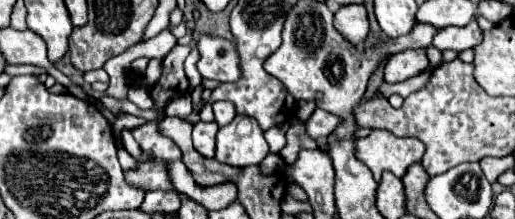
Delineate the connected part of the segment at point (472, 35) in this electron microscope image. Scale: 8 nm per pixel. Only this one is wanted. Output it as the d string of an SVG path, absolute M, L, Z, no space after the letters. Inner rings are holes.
M477 20L469 22L463 28L457 26L449 26L447 30L439 30L433 38L433 46L443 50L455 50L455 52L463 52L467 48L475 48L479 42L483 40L483 32L477 24Z

